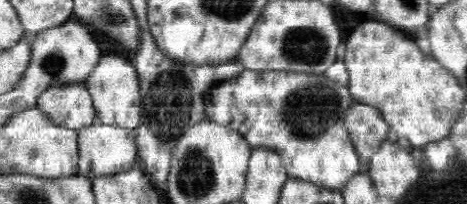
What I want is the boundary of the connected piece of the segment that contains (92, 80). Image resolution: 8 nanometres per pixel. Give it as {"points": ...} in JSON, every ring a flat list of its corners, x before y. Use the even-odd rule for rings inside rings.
{"points":[[125,53,104,55,86,78,84,85,89,89,97,112,97,122,121,128,137,129,141,115,141,92,136,68,128,61]]}

